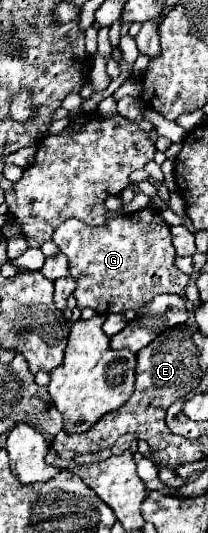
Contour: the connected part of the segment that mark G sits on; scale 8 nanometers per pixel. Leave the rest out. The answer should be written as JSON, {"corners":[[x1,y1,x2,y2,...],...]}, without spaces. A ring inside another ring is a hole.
{"corners":[[155,207,109,219,101,227,67,219,53,233,53,243,69,259,69,273,77,281,73,295,79,309,91,307,103,315,119,313,125,321,133,321,135,313,155,295,183,293,189,283,189,277,175,265,169,225]]}

